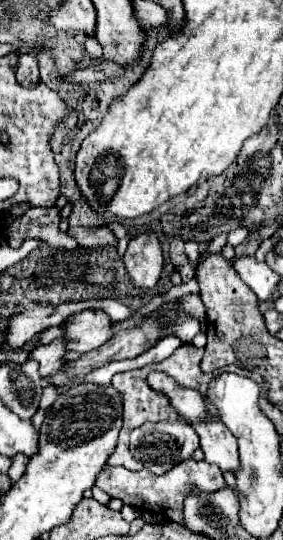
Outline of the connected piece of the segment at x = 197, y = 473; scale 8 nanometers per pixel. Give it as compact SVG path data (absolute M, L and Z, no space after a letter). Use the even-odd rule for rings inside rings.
M194 458L184 460L182 464L176 464L170 472L162 476L154 476L150 470L140 470L132 472L122 466L104 466L96 478L96 486L104 492L108 492L112 498L120 498L124 504L130 504L142 512L152 512L152 514L162 514L164 518L172 522L184 522L184 498L188 494L212 494L218 492L226 486L224 476L220 468L214 468L206 460L196 462ZM194 486L194 488L188 488Z

